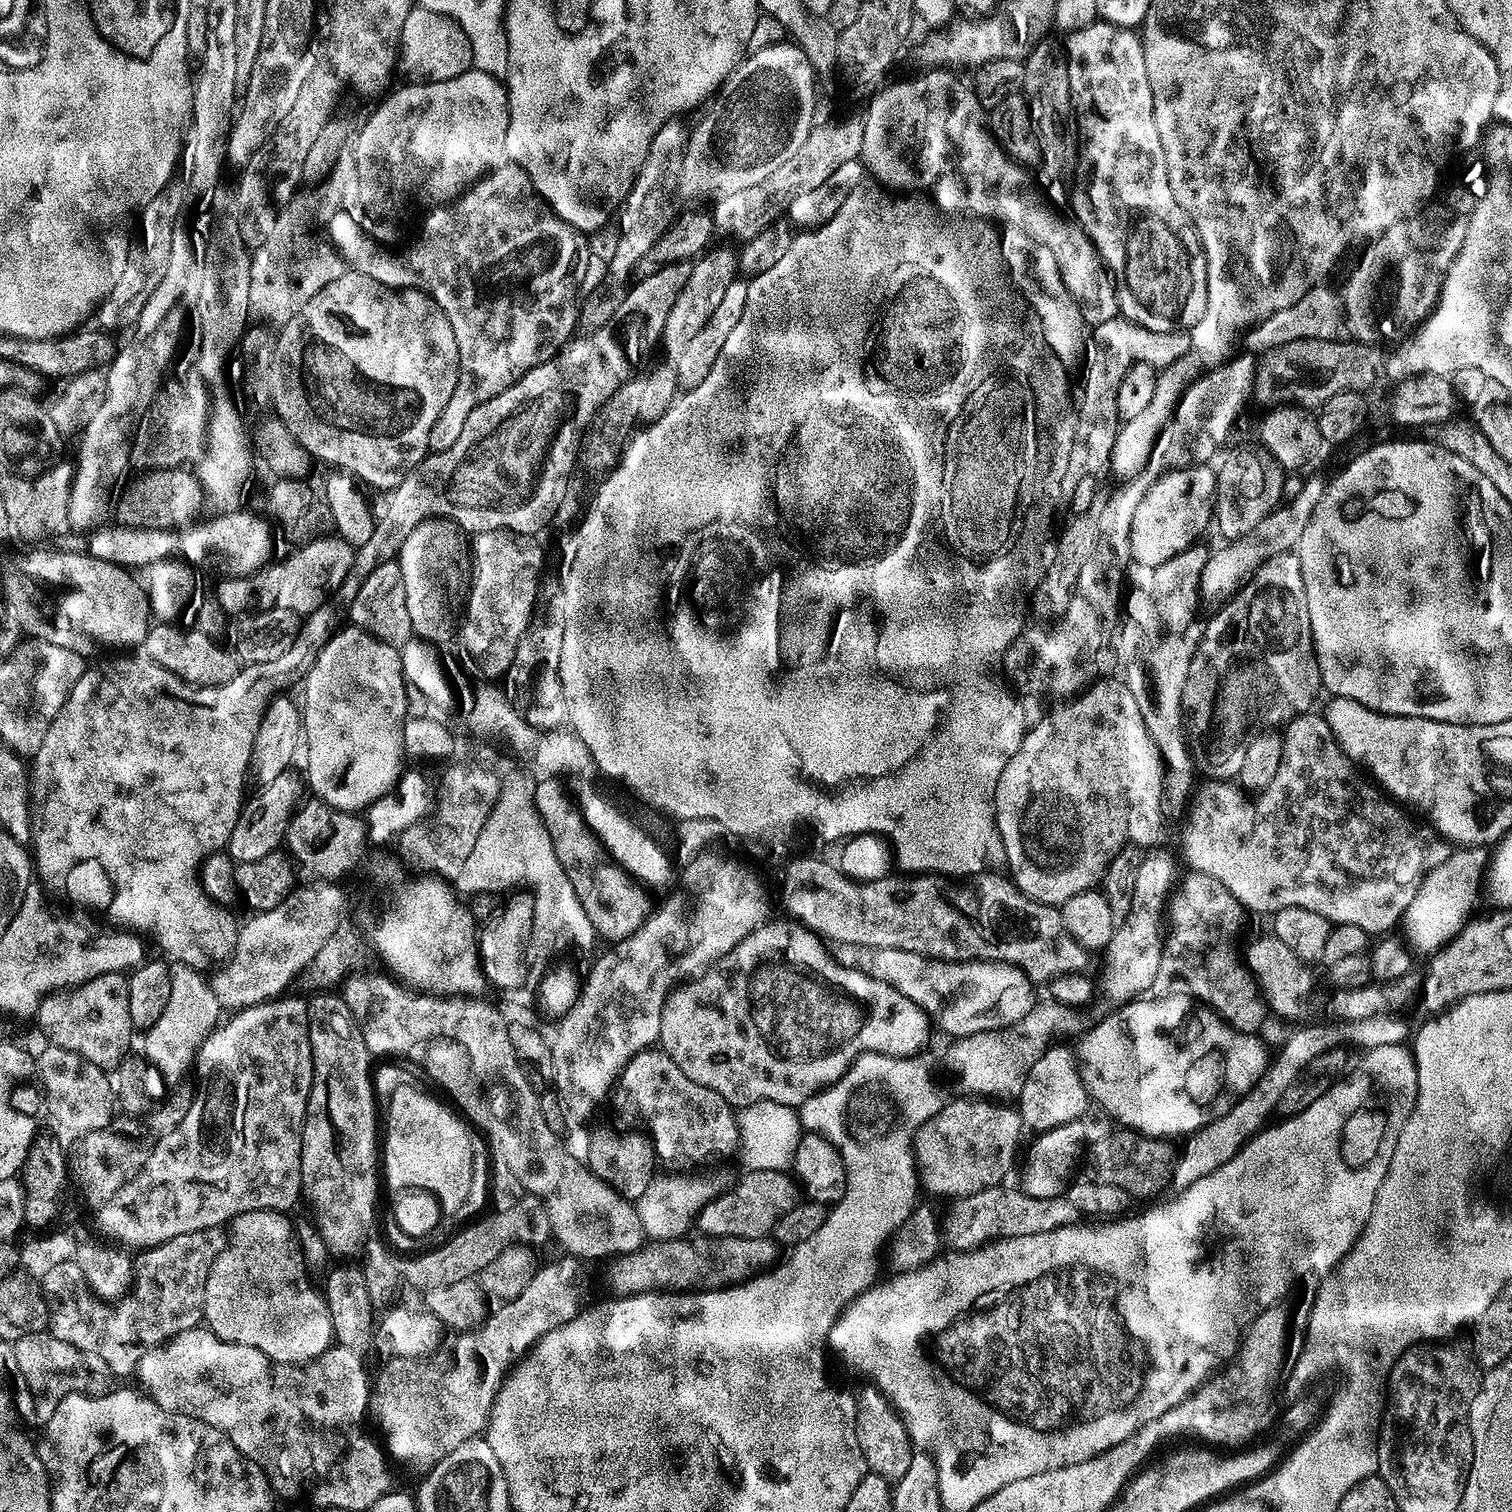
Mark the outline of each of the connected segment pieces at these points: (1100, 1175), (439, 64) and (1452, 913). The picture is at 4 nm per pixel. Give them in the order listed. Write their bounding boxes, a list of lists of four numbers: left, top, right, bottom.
[[1086,1130,1176,1199],[397,5,473,83],[1404,846,1485,954]]

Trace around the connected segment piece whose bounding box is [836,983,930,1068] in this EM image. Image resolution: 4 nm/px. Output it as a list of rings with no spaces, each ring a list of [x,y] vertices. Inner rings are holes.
[[[870,984],[866,993],[870,1000],[868,1012],[860,1022],[860,1032],[840,1042],[840,1054],[836,1064],[844,1064],[847,1068],[851,1068],[859,1056],[869,1054],[893,1058],[915,1057],[916,1051],[928,1040],[928,1028],[930,1029],[928,1015],[917,1004],[910,1002],[910,998],[904,1000],[903,996],[897,995],[896,992],[881,984]]]

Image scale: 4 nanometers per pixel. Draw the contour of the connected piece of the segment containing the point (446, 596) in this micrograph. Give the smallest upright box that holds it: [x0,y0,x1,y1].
[398,518,461,646]

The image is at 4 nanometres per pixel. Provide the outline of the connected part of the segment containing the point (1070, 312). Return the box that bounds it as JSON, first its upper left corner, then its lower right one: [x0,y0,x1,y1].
[1000,228,1088,371]

